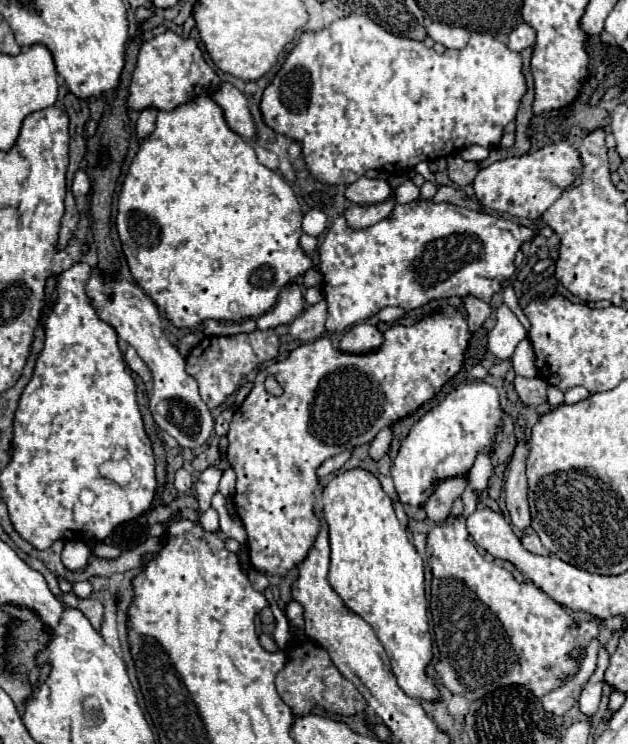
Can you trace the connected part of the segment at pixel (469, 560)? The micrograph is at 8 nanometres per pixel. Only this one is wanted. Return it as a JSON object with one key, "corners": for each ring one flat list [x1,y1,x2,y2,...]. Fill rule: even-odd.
{"corners":[[480,452,468,472,468,486,462,494,464,512,460,516,450,514,446,522,432,526,428,532,428,562,432,568,430,614,440,650,436,670,452,694,468,700,478,700,508,684,526,686,536,698,542,698,578,672,576,660,568,654,576,646,586,648,588,642,598,636,598,624,596,620,584,620,580,626,574,626,574,618,540,588,534,584,518,584,508,570,486,562,478,554,470,542,466,518,476,510,490,476,490,454]]}

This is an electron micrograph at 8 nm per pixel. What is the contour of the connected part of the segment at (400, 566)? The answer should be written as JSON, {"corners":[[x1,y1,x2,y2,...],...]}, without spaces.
{"corners":[[356,468,330,480,322,492,322,502,332,546,330,586,350,612,372,626,404,694,416,700,440,700,440,690,426,672,434,652,426,614,424,562,400,526,392,500,374,474]]}

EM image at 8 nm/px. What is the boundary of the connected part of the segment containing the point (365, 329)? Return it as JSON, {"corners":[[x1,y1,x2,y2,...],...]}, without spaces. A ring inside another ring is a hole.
{"corners":[[356,324,352,326,340,340,340,350,348,354,366,354,378,350,384,342,384,334,372,324]]}

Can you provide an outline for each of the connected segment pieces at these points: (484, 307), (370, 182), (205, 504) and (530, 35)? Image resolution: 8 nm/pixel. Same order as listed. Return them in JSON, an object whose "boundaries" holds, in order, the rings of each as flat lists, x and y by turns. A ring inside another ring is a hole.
{"boundaries":[[[464,298,464,306,468,310,470,334,474,334,482,326,482,322,490,316,490,306,478,298]],[[358,178,354,184,350,184,344,192,344,196,352,202,352,204,358,204,358,206,366,206,366,204,378,204,378,202,384,202,386,198,390,198,392,190,388,186,386,180,380,180,380,178]],[[222,454,222,460,220,460,220,468,208,468,200,474,198,482,196,482,196,494,198,494,198,506,200,510,208,510,210,508,210,500,212,496,218,492,218,482,220,482,220,476,222,472,228,468,230,464,226,462,226,456]],[[520,24,518,28,512,30,508,38,510,38,508,48,514,52,522,52,524,48,532,48,536,44,536,30,528,24]]]}

